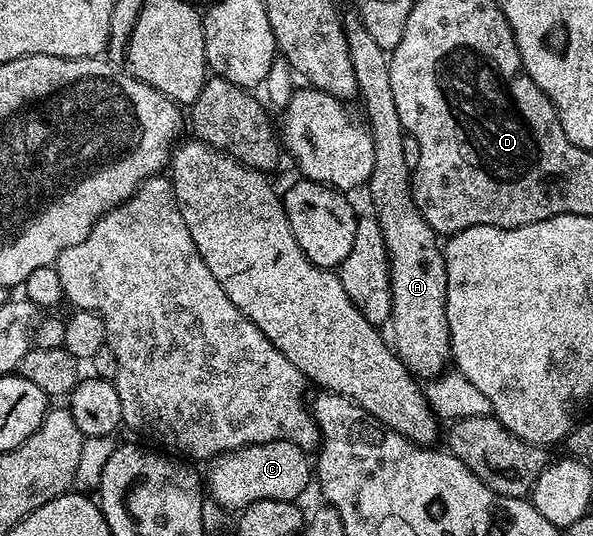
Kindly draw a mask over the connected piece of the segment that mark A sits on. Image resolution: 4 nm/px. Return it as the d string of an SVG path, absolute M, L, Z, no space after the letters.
M357 16L343 18L343 31L349 48L349 60L355 73L355 89L358 101L363 101L363 110L367 113L366 125L373 140L373 172L369 176L365 193L371 197L371 206L375 223L381 228L381 236L387 249L387 263L391 266L391 326L390 341L399 358L412 374L423 380L431 380L448 369L451 357L451 337L447 319L447 259L441 249L440 239L431 229L417 208L411 194L413 171L405 164L405 131L401 116L397 116L397 104L393 104L393 86L389 84L389 54L369 36L365 24Z

